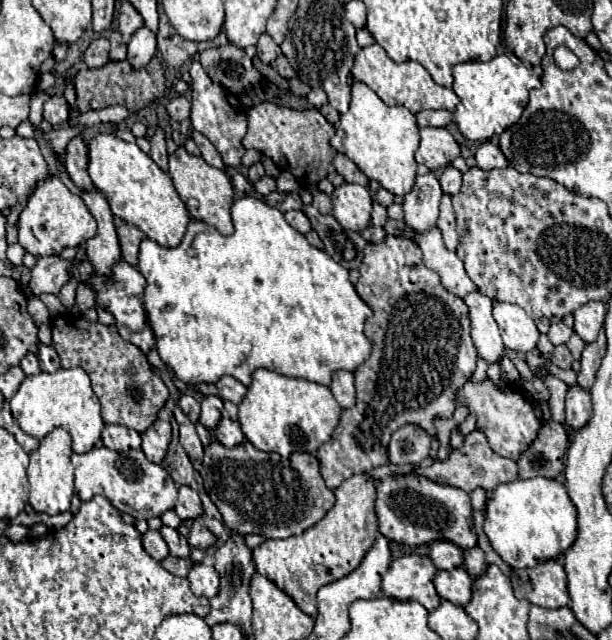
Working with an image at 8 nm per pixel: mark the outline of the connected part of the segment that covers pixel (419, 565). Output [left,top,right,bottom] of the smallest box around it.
[383,554,441,610]

